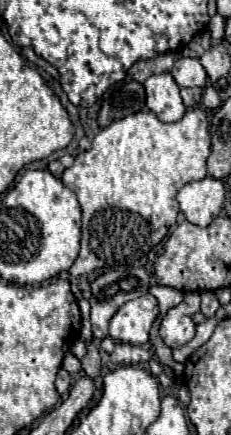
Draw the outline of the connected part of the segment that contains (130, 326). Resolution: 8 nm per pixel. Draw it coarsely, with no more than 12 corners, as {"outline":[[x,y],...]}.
{"outline":[[152,294],[126,302],[110,320],[110,338],[144,346],[158,316]]}

